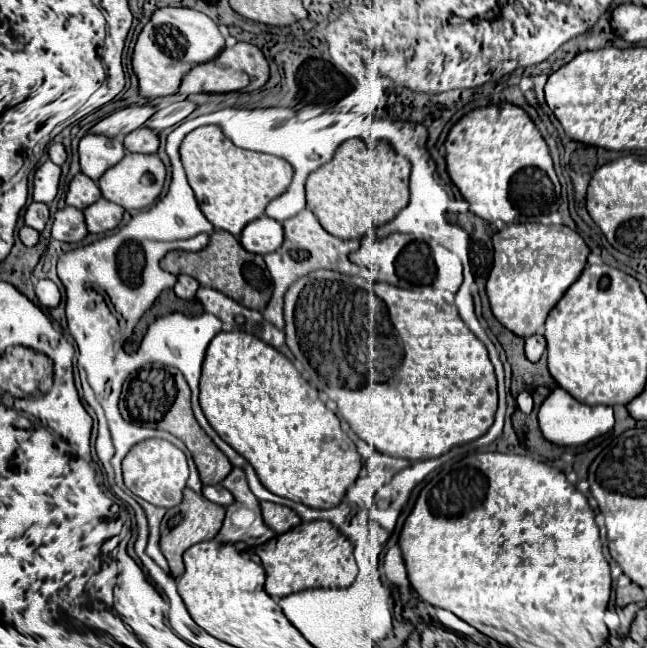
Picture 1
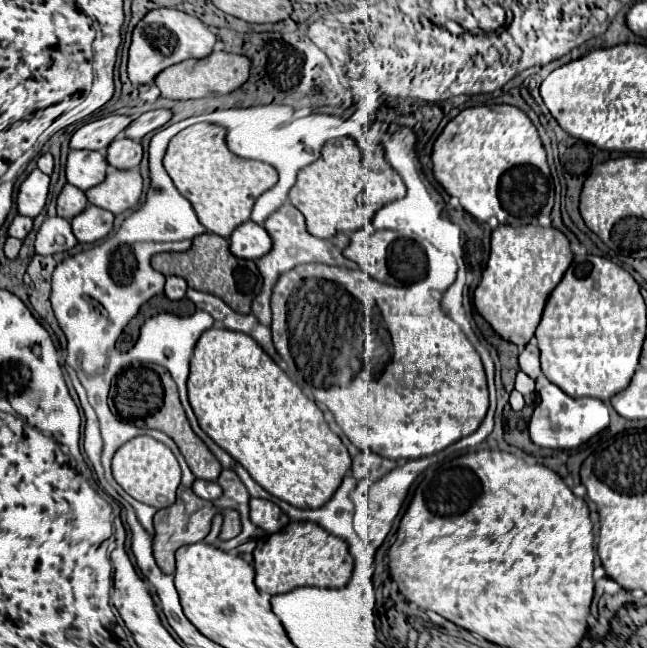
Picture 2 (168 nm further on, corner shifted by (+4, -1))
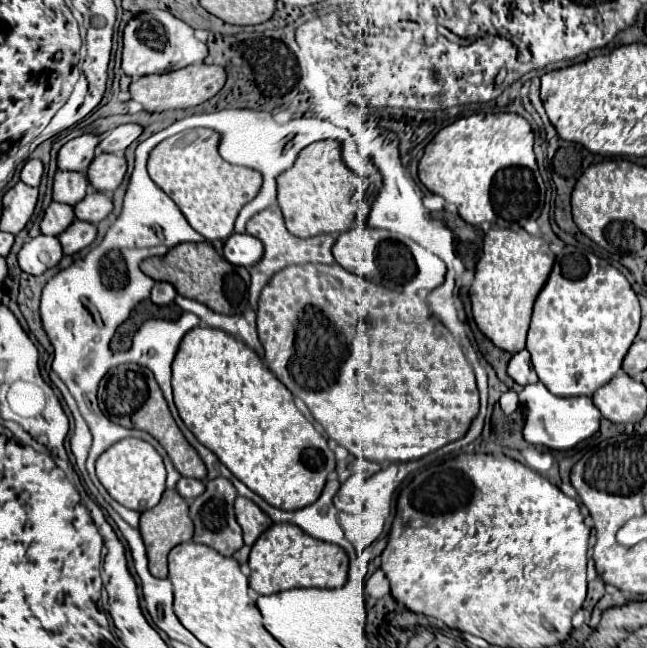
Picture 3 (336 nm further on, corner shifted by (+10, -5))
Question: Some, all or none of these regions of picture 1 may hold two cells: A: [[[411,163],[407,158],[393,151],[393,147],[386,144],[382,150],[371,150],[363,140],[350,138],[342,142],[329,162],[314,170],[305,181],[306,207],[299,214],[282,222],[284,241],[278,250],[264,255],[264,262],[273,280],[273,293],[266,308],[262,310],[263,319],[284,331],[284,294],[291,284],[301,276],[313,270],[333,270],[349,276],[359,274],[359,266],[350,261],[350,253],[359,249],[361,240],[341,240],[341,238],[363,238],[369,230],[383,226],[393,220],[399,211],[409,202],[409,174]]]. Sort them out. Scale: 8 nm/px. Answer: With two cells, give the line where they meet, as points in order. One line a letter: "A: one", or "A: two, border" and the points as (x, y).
A: two, border (307, 208), (326, 231), (340, 238)

